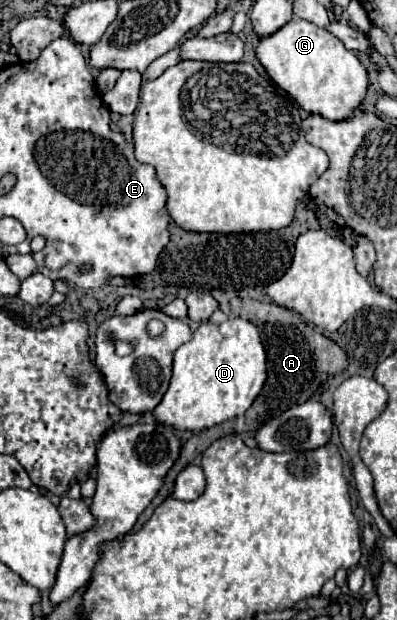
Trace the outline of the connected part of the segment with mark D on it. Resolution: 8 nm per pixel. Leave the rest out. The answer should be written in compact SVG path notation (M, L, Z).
M239 317L221 325L205 321L195 329L191 341L177 349L169 389L153 409L153 417L179 431L209 429L243 415L263 389L265 379L265 349L253 323Z

